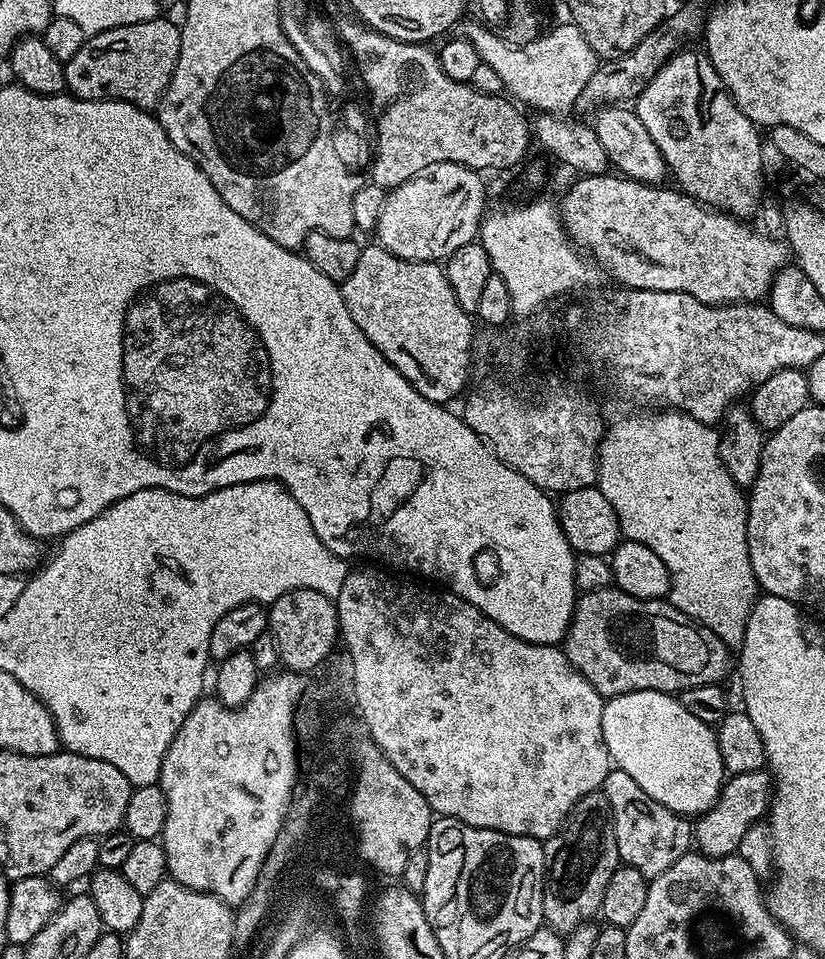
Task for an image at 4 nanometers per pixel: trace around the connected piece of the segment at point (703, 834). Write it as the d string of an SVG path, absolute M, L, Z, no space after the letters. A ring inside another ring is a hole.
M767 771L728 776L725 779L720 796L703 812L694 824L694 844L706 856L734 856L739 843L745 837L752 824L763 821L774 795L774 784Z

